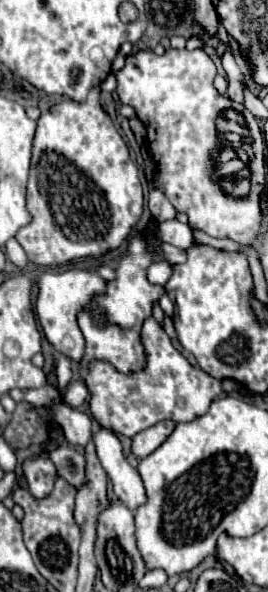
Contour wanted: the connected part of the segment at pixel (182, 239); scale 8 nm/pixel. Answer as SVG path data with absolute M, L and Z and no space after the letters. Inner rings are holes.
M177 218L161 222L159 224L159 236L161 236L163 242L169 242L169 244L173 244L177 248L183 248L183 250L195 244L191 228L187 224L181 224Z

